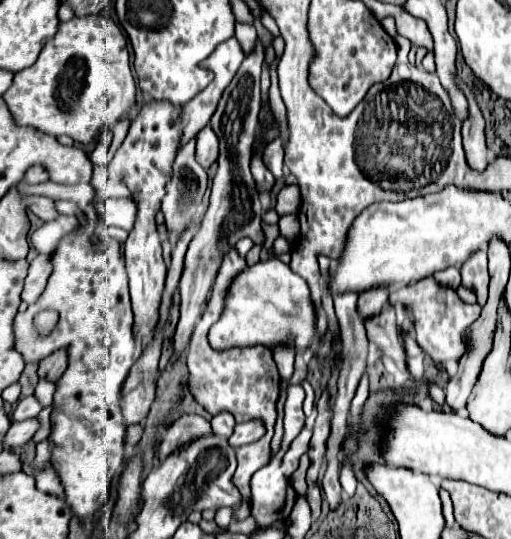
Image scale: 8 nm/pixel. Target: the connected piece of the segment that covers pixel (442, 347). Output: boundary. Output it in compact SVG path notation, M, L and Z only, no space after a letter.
M424 277L414 285L398 289L390 295L390 303L400 303L410 313L414 321L416 341L432 359L460 359L464 353L462 335L466 327L470 327L480 317L478 305L462 303L454 289L438 285L432 277Z

